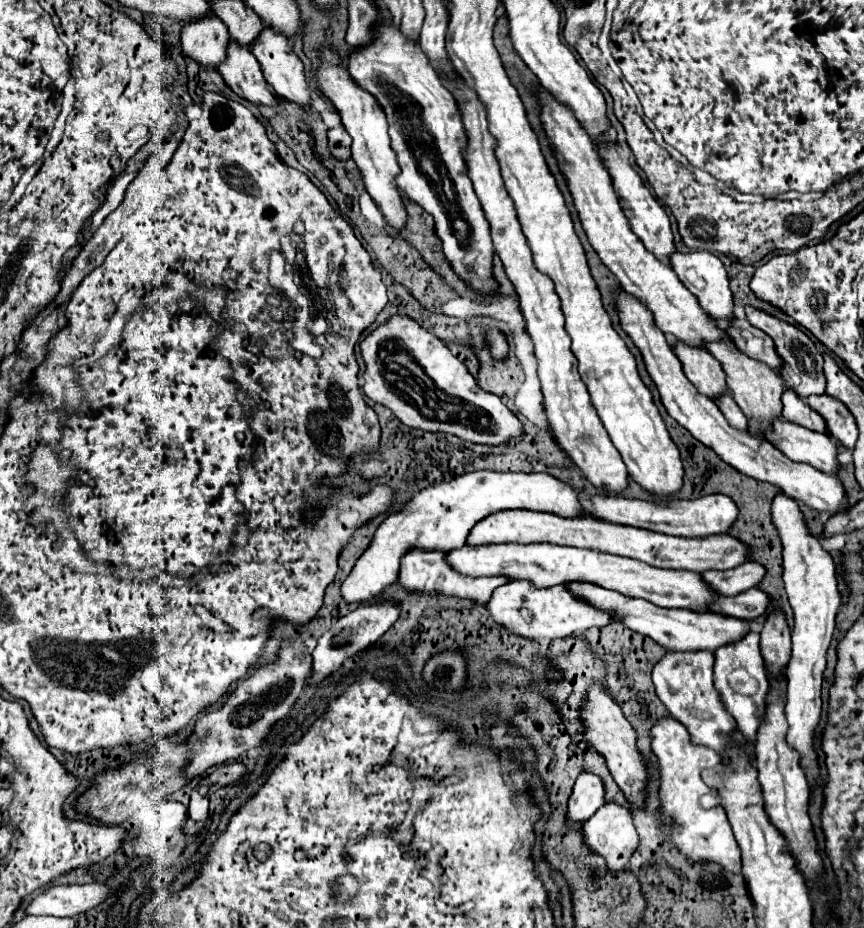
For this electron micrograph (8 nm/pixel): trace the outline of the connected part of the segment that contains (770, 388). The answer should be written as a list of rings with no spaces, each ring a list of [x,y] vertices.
[[[716,340],[716,342],[708,344],[708,350],[722,364],[724,374],[728,376],[728,390],[732,392],[736,404],[742,408],[742,412],[748,418],[748,424],[750,424],[748,430],[754,436],[764,438],[762,428],[768,428],[770,422],[774,418],[780,418],[780,412],[782,412],[782,402],[780,402],[780,396],[784,392],[782,390],[782,378],[778,374],[770,372],[770,368],[760,364],[758,360],[744,356],[744,352],[740,352],[732,344],[732,340]]]

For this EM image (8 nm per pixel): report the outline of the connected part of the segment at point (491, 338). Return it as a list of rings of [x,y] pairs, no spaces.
[[[498,330],[488,332],[488,346],[492,350],[492,356],[496,356],[496,358],[504,358],[508,354],[506,336],[502,332],[498,332]]]

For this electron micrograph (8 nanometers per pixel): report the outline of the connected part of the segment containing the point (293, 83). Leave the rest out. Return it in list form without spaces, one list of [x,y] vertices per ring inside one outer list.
[[[264,24],[260,36],[256,38],[256,44],[252,46],[252,54],[260,62],[264,78],[268,80],[268,84],[280,98],[292,100],[300,106],[310,106],[310,86],[308,86],[308,80],[304,74],[304,66],[302,66],[300,58],[294,54],[286,36],[280,36],[274,28],[268,28],[268,24]]]

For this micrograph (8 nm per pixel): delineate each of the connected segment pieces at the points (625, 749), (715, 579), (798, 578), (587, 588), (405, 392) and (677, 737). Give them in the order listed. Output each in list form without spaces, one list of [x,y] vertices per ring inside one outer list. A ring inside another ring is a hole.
[[[594,684],[594,688],[588,690],[588,700],[580,708],[582,722],[586,726],[586,742],[594,746],[608,764],[610,774],[614,776],[616,784],[624,792],[626,800],[630,802],[632,808],[644,808],[646,802],[646,784],[648,784],[648,768],[646,768],[646,758],[640,754],[636,748],[636,732],[630,726],[630,722],[624,718],[622,710],[618,704],[612,704],[610,696],[604,694],[600,684]]]
[[[746,562],[732,570],[702,572],[700,576],[704,576],[704,580],[708,580],[708,584],[712,584],[716,592],[720,592],[720,596],[736,596],[762,580],[764,566],[760,566],[758,562]]]
[[[780,494],[772,502],[772,516],[784,546],[784,584],[788,592],[790,606],[794,610],[794,630],[792,630],[792,658],[786,668],[788,678],[788,704],[786,718],[790,724],[788,744],[800,752],[800,764],[806,774],[818,776],[820,768],[816,764],[814,752],[814,728],[820,722],[820,686],[822,672],[826,668],[826,650],[834,632],[834,618],[840,608],[840,592],[836,582],[836,570],[830,554],[822,548],[820,540],[810,534],[802,520],[802,512],[796,500]]]
[[[572,582],[566,584],[568,590],[572,590],[572,594],[582,596],[584,600],[588,600],[592,606],[596,608],[612,608],[616,610],[614,620],[626,624],[628,628],[632,628],[638,634],[650,636],[654,642],[662,644],[666,650],[674,650],[674,652],[688,652],[688,650],[710,650],[714,652],[716,648],[736,642],[740,640],[744,634],[750,632],[748,622],[746,620],[738,620],[738,618],[728,618],[722,614],[710,614],[710,612],[692,612],[692,610],[678,610],[678,608],[660,608],[656,604],[650,604],[646,600],[638,600],[638,598],[626,598],[614,590],[606,590],[588,582]]]
[[[392,316],[384,326],[376,328],[360,348],[366,362],[364,394],[390,408],[402,424],[492,446],[522,436],[522,424],[516,414],[512,414],[498,396],[484,392],[450,348],[414,320]]]
[[[674,718],[658,720],[652,728],[652,752],[660,762],[662,816],[670,820],[670,838],[674,846],[692,860],[708,860],[720,864],[728,872],[740,872],[740,848],[736,844],[736,838],[732,836],[724,808],[702,808],[700,804],[700,798],[704,794],[710,794],[708,786],[700,778],[700,772],[704,768],[720,766],[720,756],[710,748],[692,744],[688,730]]]

